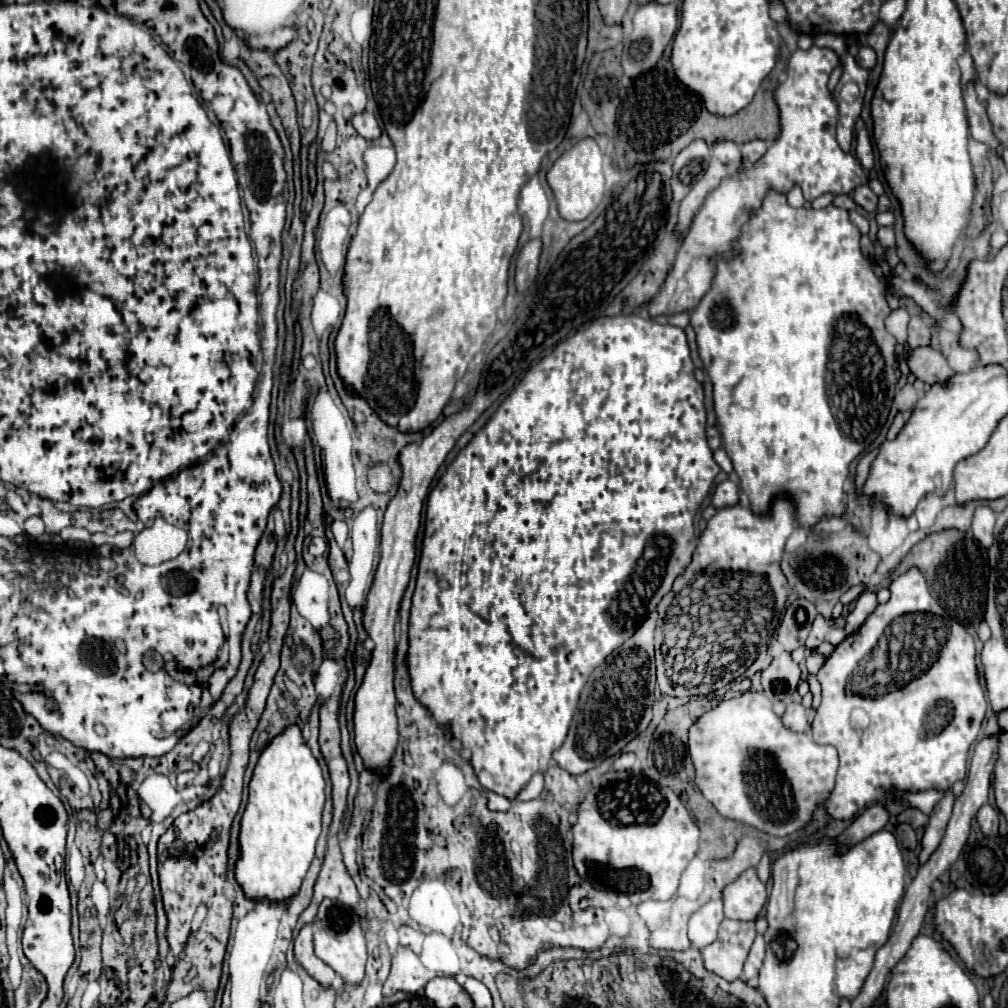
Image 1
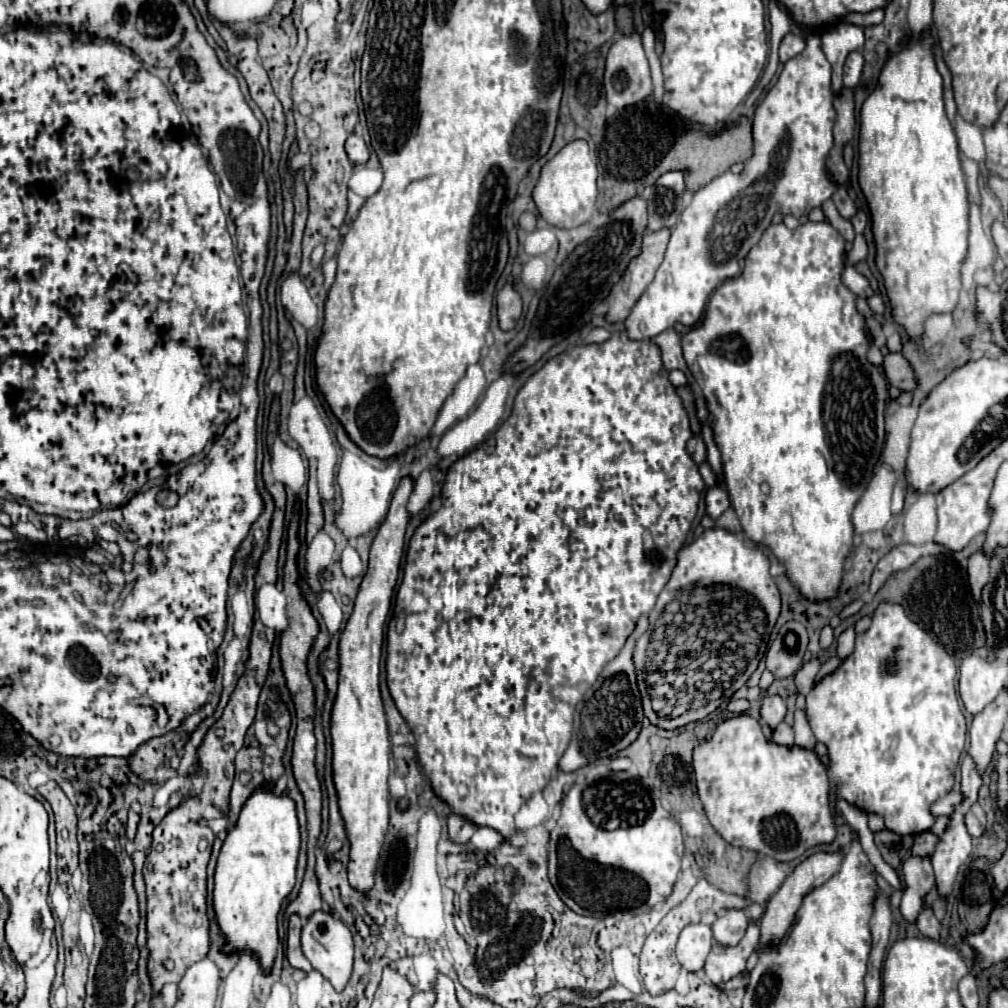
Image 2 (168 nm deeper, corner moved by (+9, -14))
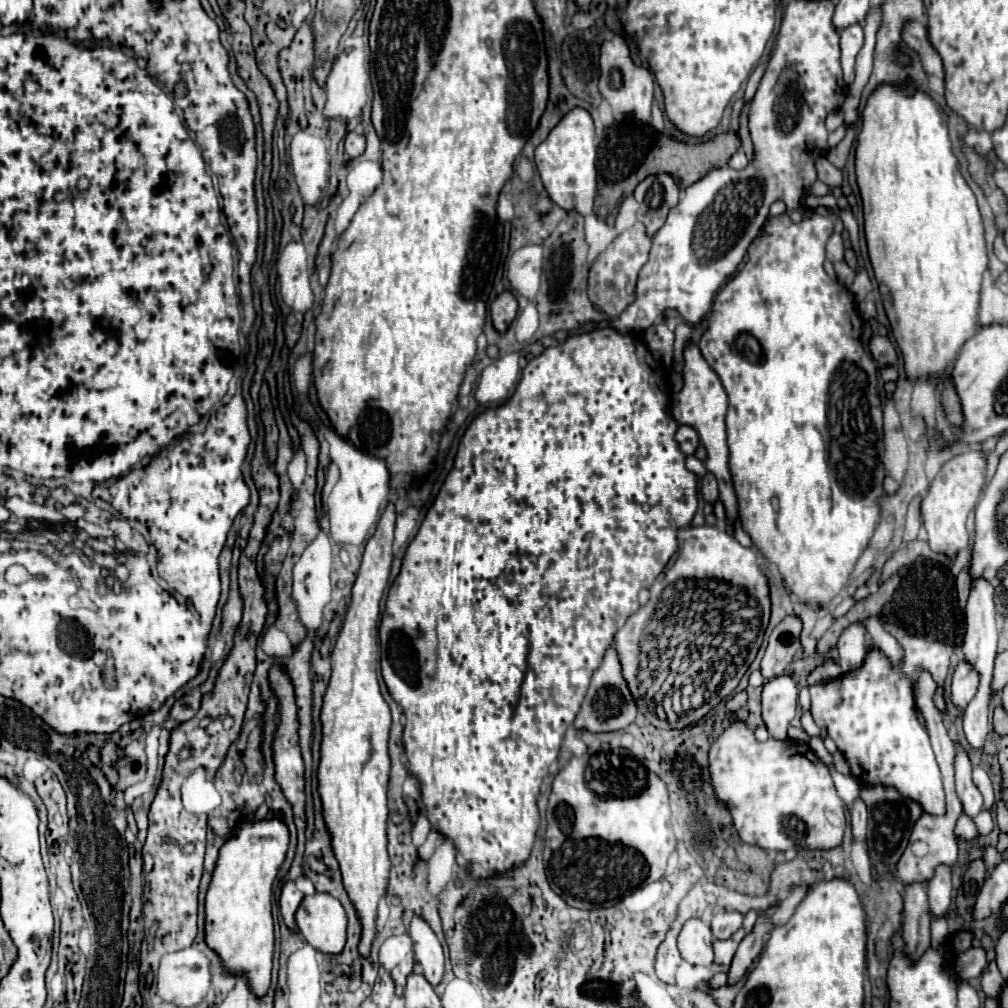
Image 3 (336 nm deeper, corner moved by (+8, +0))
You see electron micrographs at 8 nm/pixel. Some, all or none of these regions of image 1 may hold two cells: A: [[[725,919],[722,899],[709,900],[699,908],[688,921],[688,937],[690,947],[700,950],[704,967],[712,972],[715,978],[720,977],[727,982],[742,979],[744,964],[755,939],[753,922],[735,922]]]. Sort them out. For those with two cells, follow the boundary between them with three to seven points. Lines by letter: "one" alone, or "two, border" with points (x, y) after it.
A: two, border (724, 918), (717, 929), (717, 936), (700, 950)

